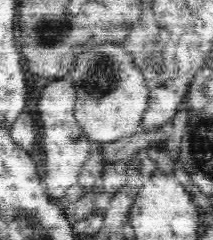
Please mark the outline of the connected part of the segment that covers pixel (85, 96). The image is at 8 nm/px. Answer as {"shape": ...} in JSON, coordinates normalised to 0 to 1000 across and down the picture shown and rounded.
{"shape":[[[493,175],[362,225],[343,350],[362,367],[352,492],[399,563],[465,592],[531,592],[568,567],[662,542],[709,379],[671,283],[634,275],[624,229],[573,179]]]}

